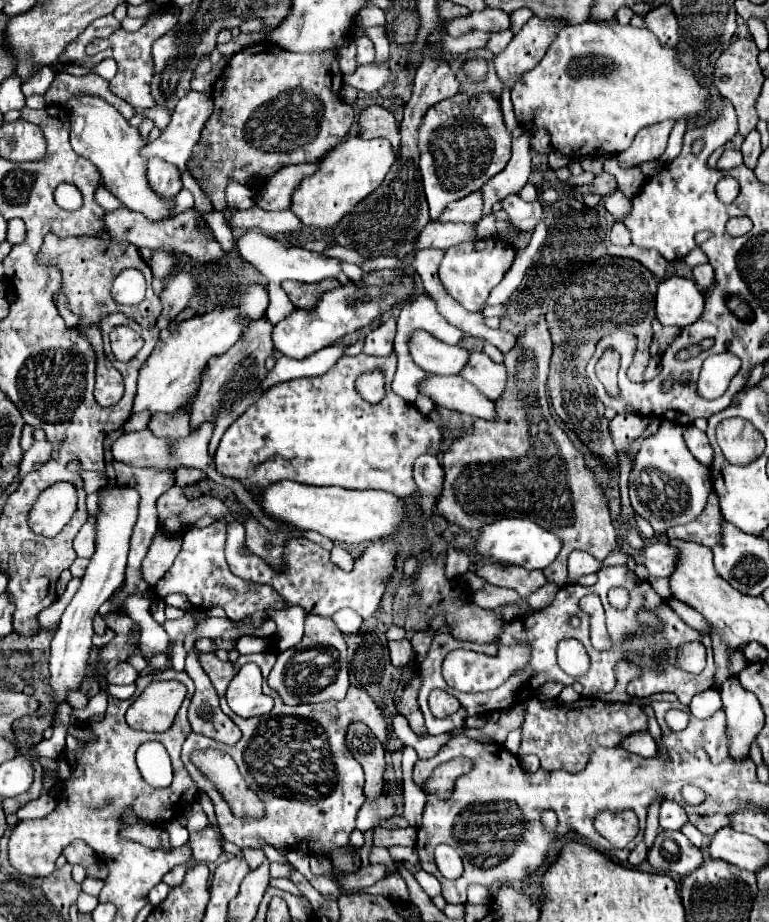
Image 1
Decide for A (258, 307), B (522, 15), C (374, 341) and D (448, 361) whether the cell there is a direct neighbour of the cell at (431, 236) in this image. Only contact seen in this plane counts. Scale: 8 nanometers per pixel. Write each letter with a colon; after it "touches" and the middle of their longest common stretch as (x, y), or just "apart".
A: apart
B: apart
C: apart
D: apart

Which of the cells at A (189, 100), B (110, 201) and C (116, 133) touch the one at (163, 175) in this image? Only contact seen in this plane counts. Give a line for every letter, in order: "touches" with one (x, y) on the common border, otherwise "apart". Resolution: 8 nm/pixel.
A: touches (165, 161)
B: apart
C: touches (151, 188)

